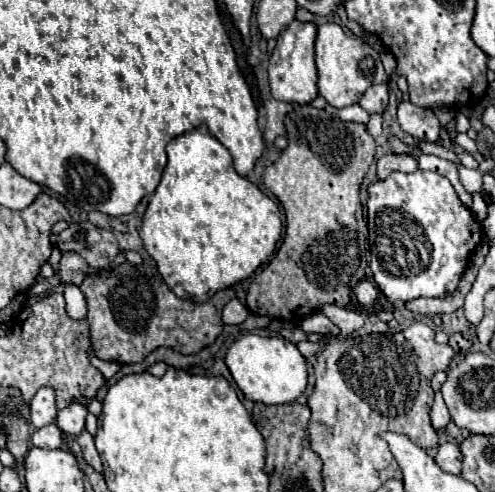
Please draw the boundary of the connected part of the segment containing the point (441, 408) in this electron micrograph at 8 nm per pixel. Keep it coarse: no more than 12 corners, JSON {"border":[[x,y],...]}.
{"border":[[435,394],[431,408],[431,424],[435,430],[443,430],[451,420],[449,410]]}

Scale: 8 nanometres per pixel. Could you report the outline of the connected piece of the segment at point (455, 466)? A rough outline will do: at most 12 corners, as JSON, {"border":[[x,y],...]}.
{"border":[[457,444],[439,446],[435,462],[449,474],[461,474]]}

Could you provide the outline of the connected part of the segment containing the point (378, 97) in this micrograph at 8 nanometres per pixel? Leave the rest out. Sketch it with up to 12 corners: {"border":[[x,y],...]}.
{"border":[[389,86],[367,88],[359,104],[369,114],[383,114],[389,102]]}

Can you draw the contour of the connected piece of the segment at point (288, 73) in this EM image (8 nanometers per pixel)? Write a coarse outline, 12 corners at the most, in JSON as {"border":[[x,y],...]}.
{"border":[[293,20],[290,54],[280,53],[269,60],[277,100],[309,104],[317,96],[313,22]]}

